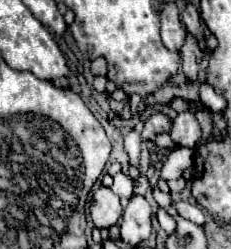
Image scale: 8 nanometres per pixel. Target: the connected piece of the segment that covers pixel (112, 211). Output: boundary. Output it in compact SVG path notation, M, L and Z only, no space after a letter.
M97 188L91 202L91 220L97 228L111 228L121 218L121 202L119 196L113 194L111 188Z

